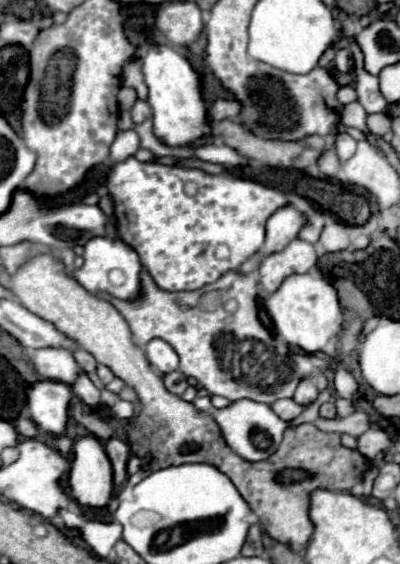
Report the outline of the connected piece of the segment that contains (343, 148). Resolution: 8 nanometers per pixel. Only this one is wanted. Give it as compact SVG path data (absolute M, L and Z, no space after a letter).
M337 133L335 149L337 149L337 155L341 161L347 161L349 157L353 157L355 147L357 147L357 141L349 133Z

